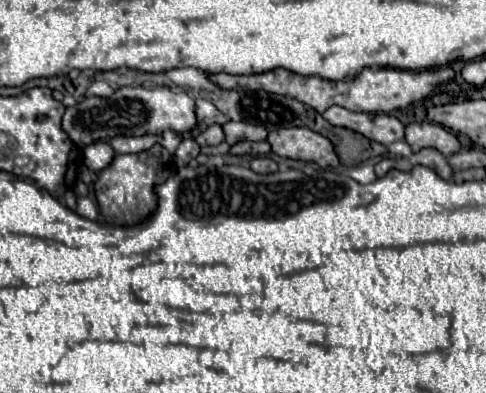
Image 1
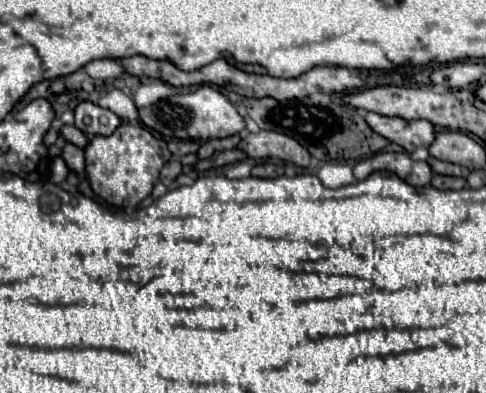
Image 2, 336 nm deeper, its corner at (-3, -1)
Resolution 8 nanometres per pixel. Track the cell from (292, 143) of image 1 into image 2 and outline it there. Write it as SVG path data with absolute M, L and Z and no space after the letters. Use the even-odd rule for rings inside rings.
M261 131L257 135L249 133L245 139L241 137L237 149L245 151L251 159L281 159L295 163L299 167L309 167L309 153L301 147L293 137L275 131Z

